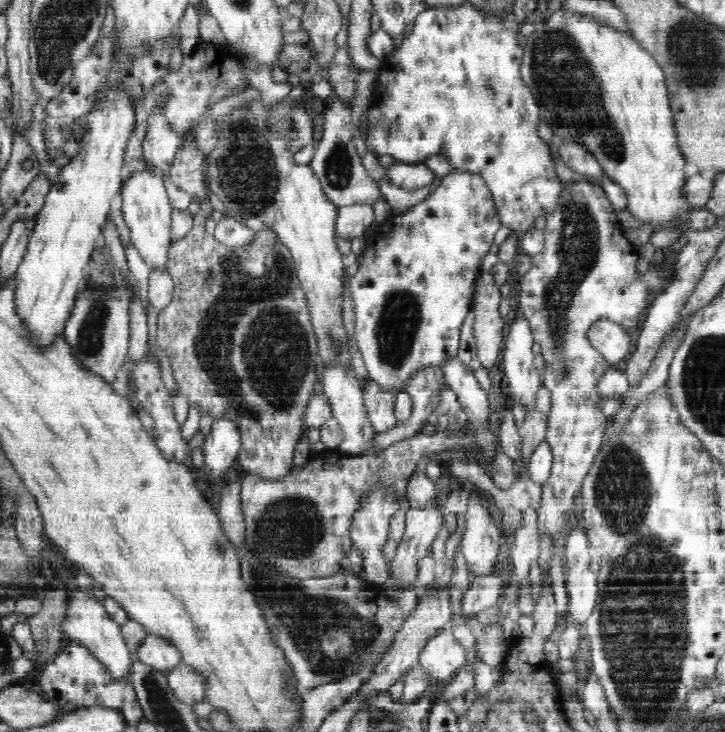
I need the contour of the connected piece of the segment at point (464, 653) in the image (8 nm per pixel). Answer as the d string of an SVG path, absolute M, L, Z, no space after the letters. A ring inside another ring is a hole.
M442 630L430 637L418 659L431 678L448 683L456 676L458 668L471 660L471 656L471 652L458 643L451 631Z

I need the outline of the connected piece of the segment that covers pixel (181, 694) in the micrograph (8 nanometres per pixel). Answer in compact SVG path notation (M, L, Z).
M179 662L167 673L167 681L178 701L193 707L197 703L206 700L205 691L207 686L205 678L188 665Z

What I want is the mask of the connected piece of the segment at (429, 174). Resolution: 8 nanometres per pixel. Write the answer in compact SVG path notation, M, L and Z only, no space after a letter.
M395 161L392 166L385 169L387 180L404 190L424 188L434 180L435 174L424 162L406 163Z

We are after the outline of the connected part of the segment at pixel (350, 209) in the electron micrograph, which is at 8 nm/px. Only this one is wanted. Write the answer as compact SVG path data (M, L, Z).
M354 203L338 210L335 230L346 240L361 239L374 222L374 208L368 203Z

